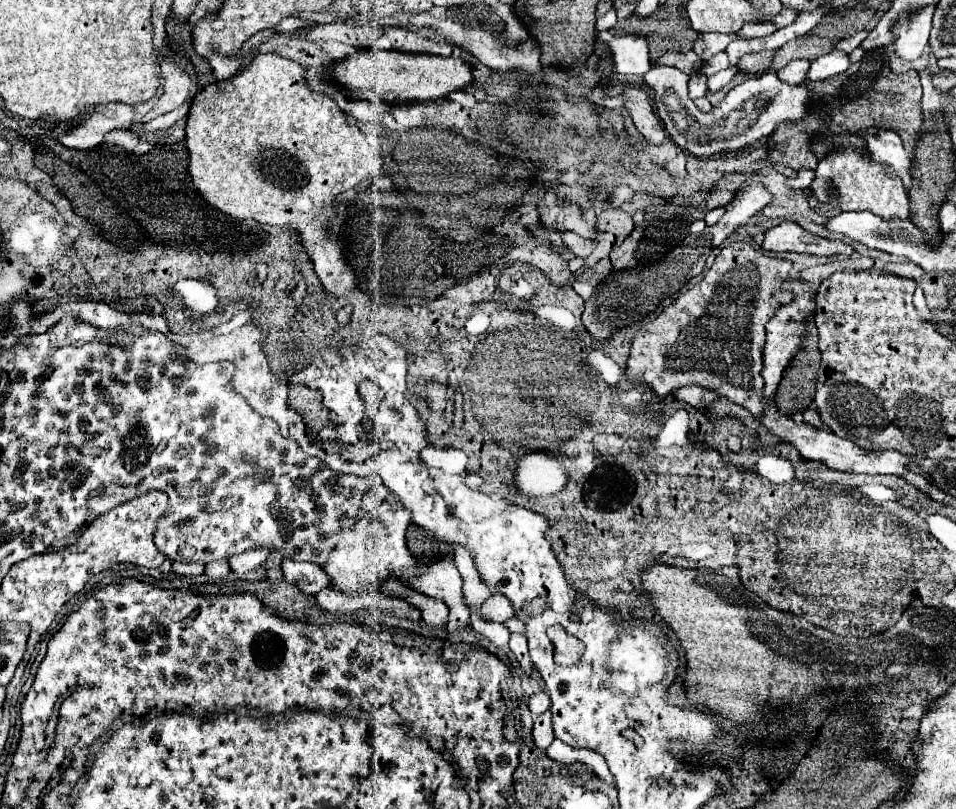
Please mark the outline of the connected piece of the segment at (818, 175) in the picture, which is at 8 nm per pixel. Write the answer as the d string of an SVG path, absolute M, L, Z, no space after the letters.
M843 148L819 162L815 168L815 180L811 184L813 194L819 202L827 204L831 200L831 188L829 182L833 182L833 190L839 194L839 208L841 210L855 210L855 212L873 212L883 220L891 218L909 218L909 196L903 188L903 182L899 178L889 178L885 174L885 168L881 164L875 164L869 156L863 158L861 152L853 148Z

